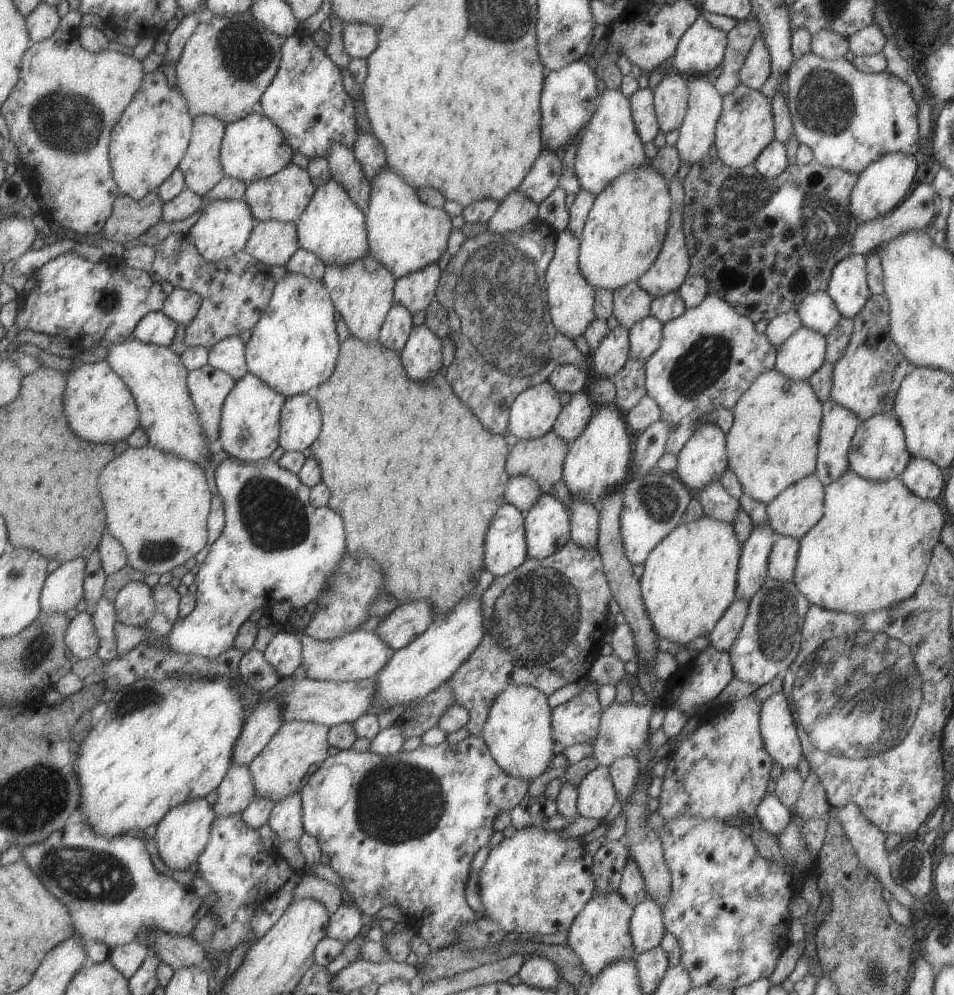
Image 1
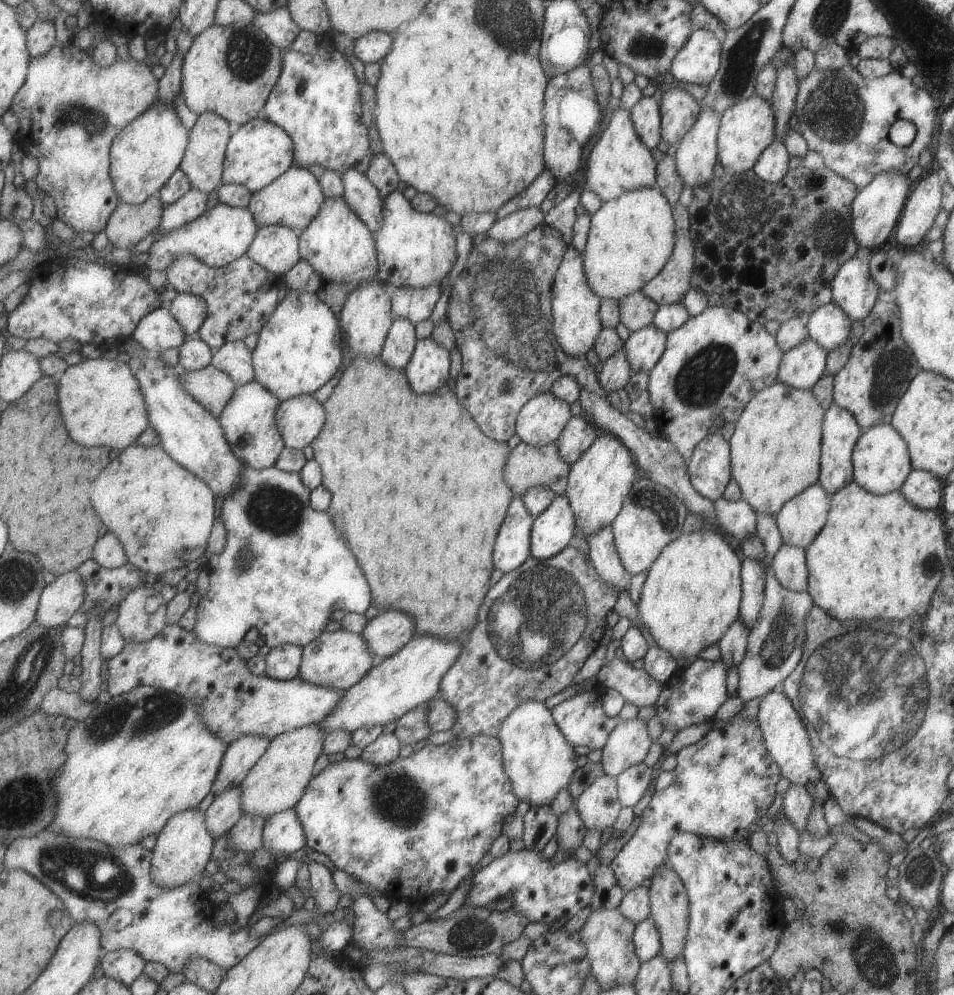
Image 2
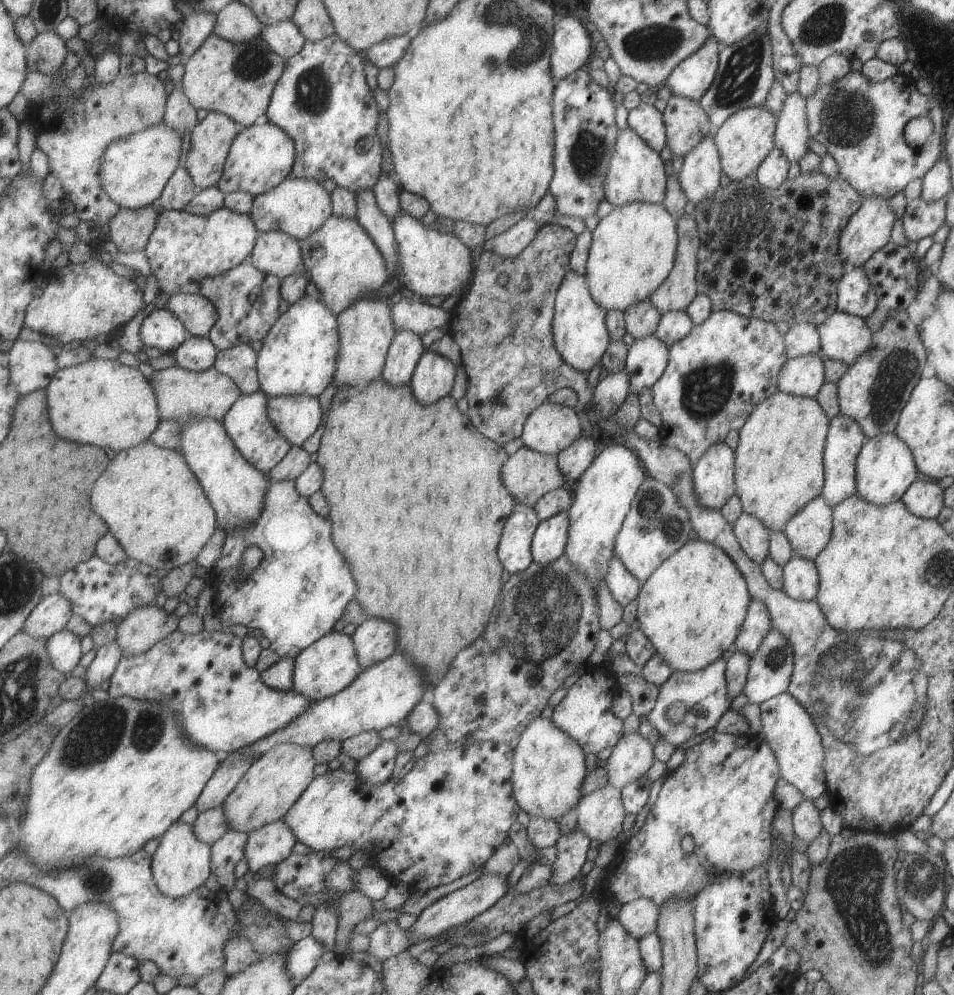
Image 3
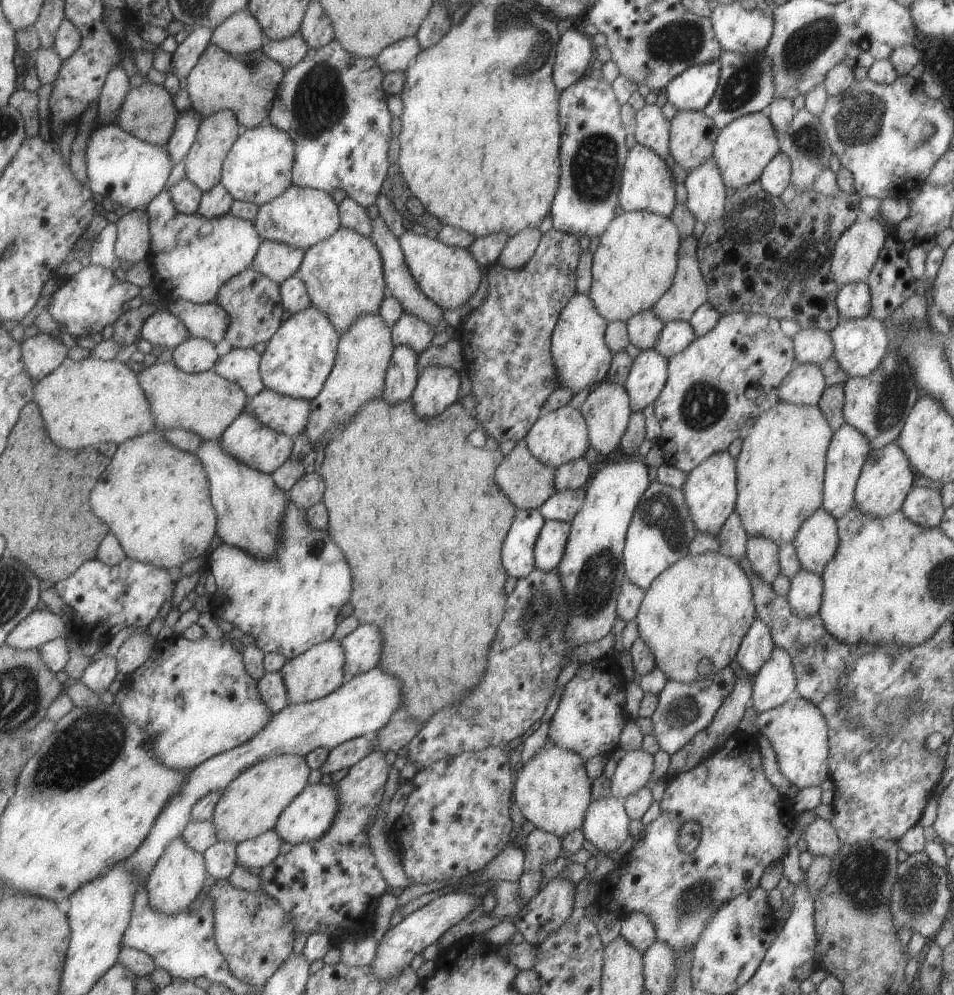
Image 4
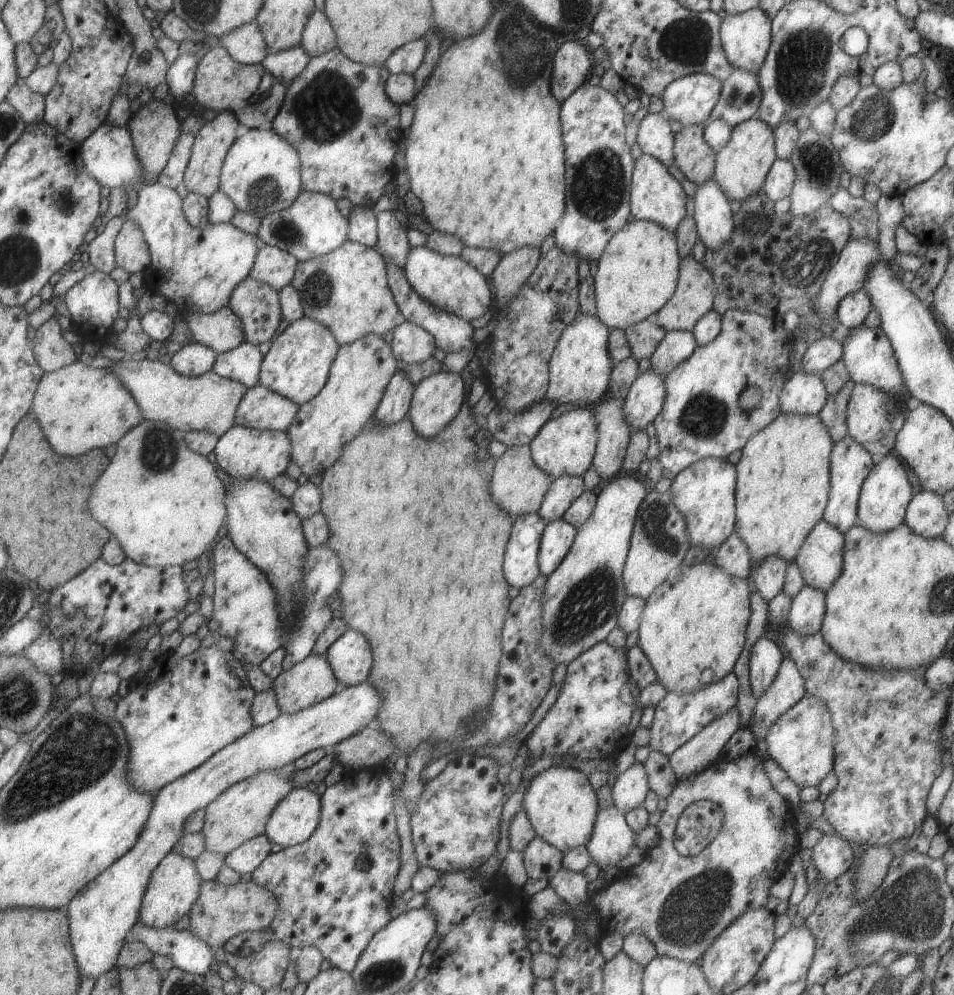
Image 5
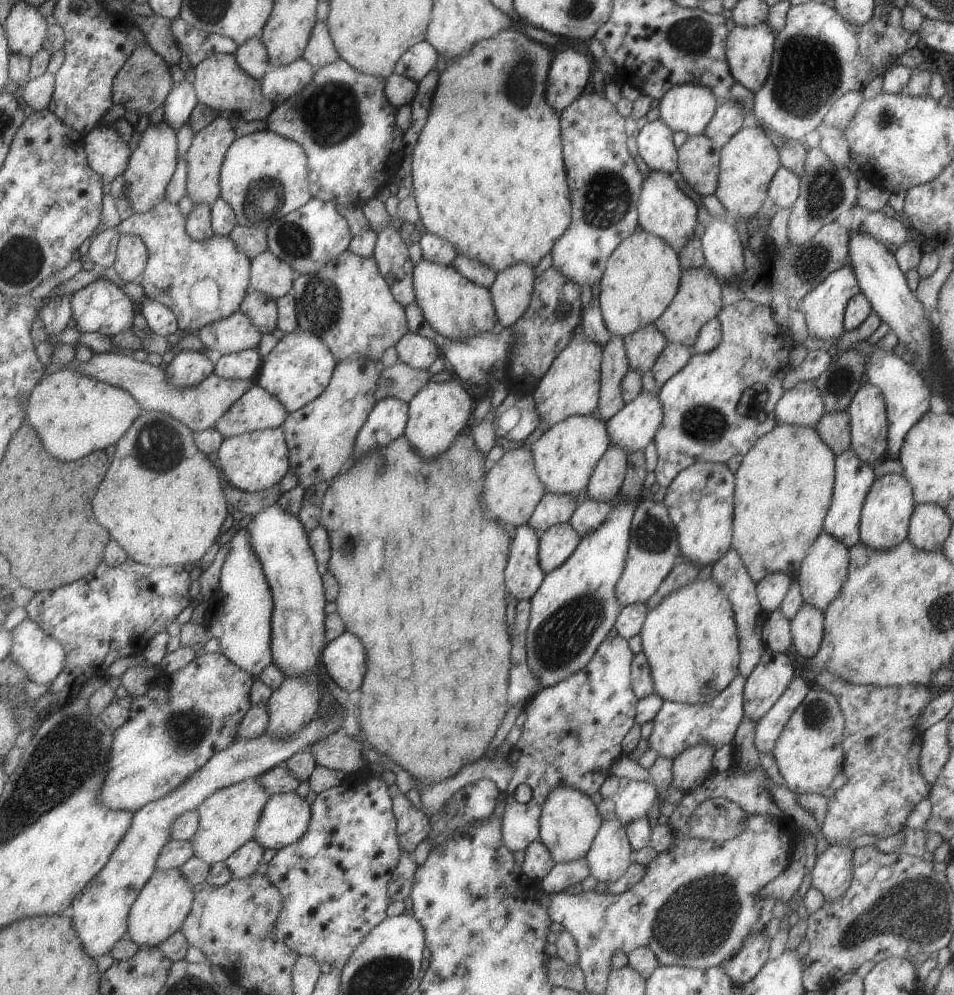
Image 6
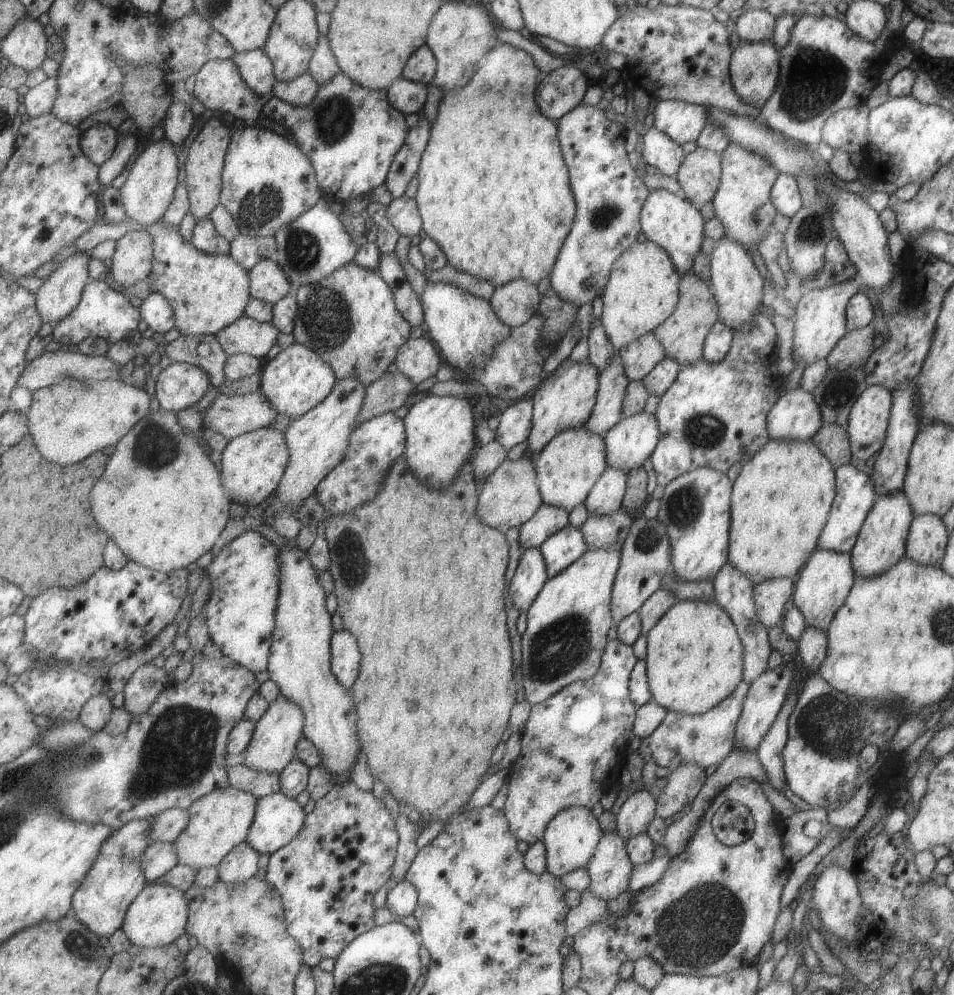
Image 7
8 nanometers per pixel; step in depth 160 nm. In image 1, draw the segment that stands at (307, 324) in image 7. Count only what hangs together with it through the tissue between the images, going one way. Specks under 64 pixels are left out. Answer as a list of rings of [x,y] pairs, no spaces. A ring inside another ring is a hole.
[[[329,178],[315,187],[305,210],[294,224],[298,246],[312,252],[327,265],[349,265],[362,259],[368,252],[365,217],[345,189],[335,180]]]

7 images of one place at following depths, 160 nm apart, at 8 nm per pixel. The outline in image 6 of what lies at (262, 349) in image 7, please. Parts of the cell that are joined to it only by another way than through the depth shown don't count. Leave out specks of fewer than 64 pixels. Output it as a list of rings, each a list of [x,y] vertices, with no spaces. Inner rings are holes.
[[[238,310],[228,318],[201,326],[196,336],[206,351],[227,355],[249,348],[255,349],[262,335],[252,320]]]

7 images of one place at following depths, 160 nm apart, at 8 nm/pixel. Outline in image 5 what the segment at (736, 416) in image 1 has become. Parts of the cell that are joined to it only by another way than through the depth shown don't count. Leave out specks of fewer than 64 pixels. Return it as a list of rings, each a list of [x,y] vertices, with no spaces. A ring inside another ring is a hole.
[[[781,412],[745,443],[736,464],[734,532],[745,543],[752,567],[771,555],[788,563],[798,555],[803,540],[822,519],[833,447],[817,415]]]

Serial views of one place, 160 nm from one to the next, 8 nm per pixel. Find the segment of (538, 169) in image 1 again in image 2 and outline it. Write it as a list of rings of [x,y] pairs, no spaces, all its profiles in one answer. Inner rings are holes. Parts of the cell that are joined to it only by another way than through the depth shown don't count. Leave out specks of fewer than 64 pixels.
[[[545,169],[521,194],[516,194],[494,213],[496,220],[506,217],[516,210],[539,207],[547,192],[553,188],[556,180],[552,174]]]

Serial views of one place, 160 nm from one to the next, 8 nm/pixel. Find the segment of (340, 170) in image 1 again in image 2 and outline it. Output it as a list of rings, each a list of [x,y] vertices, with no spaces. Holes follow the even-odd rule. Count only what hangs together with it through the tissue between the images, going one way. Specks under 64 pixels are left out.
[[[348,168],[340,175],[343,185],[342,197],[349,208],[375,234],[382,225],[382,203],[377,189],[361,174]]]

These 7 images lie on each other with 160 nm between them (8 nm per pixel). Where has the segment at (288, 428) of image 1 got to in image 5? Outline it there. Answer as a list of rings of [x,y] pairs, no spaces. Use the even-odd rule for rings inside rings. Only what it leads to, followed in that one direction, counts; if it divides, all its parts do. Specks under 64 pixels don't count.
[[[266,386],[247,388],[236,409],[235,425],[259,430],[285,431],[292,423],[298,404],[283,398]]]

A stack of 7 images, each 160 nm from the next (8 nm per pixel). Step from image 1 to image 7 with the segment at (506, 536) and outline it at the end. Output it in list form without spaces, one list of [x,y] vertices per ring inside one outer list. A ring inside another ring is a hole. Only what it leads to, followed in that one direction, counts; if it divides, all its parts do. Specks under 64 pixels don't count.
[[[522,550],[515,574],[507,588],[513,608],[519,613],[526,612],[547,580],[545,564],[539,550]]]

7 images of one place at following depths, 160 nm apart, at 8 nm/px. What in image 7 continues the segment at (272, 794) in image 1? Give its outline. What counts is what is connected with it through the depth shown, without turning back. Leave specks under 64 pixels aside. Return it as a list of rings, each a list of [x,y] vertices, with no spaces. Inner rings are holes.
[[[230,785],[217,788],[194,801],[188,809],[191,814],[189,828],[177,838],[177,842],[173,842],[177,846],[179,863],[193,866],[195,871],[217,867],[229,850],[245,840],[255,817],[256,803],[257,798],[253,794],[236,790]]]

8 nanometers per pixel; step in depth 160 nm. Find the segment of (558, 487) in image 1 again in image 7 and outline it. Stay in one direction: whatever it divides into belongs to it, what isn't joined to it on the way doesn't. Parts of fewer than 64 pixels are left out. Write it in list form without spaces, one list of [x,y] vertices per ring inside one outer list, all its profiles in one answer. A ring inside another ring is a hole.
[[[521,458],[515,461],[503,460],[498,468],[495,468],[484,482],[483,488],[478,495],[477,518],[487,524],[490,528],[506,531],[508,528],[519,529],[541,506],[541,496],[538,490],[538,481],[536,478],[534,464],[527,458]]]

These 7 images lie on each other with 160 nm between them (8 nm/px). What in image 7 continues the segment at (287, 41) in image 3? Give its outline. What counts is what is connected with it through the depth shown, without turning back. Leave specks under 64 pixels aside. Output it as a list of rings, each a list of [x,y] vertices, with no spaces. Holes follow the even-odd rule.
[[[303,72],[289,82],[275,80],[271,94],[278,100],[291,104],[291,106],[307,106],[315,98],[317,88],[317,84],[313,81],[309,72]]]

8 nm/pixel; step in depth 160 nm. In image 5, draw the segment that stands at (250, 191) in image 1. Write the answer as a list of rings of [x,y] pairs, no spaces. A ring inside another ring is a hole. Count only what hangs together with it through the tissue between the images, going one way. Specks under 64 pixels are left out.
[[[303,191],[289,208],[260,218],[257,237],[266,245],[293,255],[299,262],[331,252],[348,235],[348,220],[341,216],[335,201],[323,193]]]

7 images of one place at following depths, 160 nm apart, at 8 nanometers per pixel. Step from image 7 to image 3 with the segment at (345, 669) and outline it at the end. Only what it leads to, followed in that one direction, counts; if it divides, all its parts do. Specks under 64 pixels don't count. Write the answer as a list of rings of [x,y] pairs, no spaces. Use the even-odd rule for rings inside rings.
[[[369,617],[355,627],[350,637],[361,670],[396,652],[395,628],[385,620]]]

